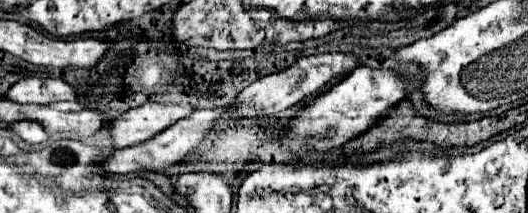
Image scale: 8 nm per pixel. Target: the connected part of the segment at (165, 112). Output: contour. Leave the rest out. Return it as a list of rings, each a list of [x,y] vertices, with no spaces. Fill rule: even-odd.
[[[148,102],[144,106],[132,108],[112,122],[108,122],[112,148],[126,148],[144,140],[154,138],[180,118],[192,114],[192,106],[188,104],[154,104]]]

